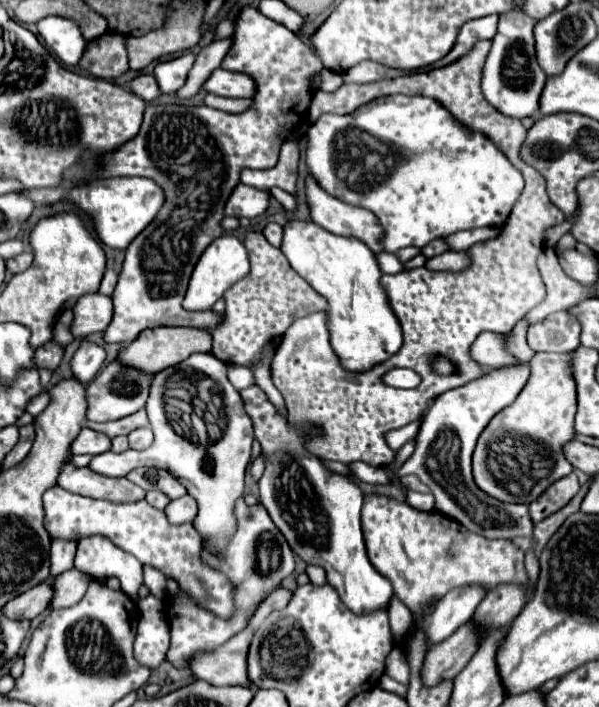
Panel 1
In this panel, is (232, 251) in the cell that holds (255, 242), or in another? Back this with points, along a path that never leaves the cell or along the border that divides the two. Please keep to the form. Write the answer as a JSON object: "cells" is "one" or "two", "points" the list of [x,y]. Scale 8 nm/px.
{"cells":"two","points":[[223,297],[225,292],[234,283],[247,277],[250,272],[248,250],[243,241]]}

